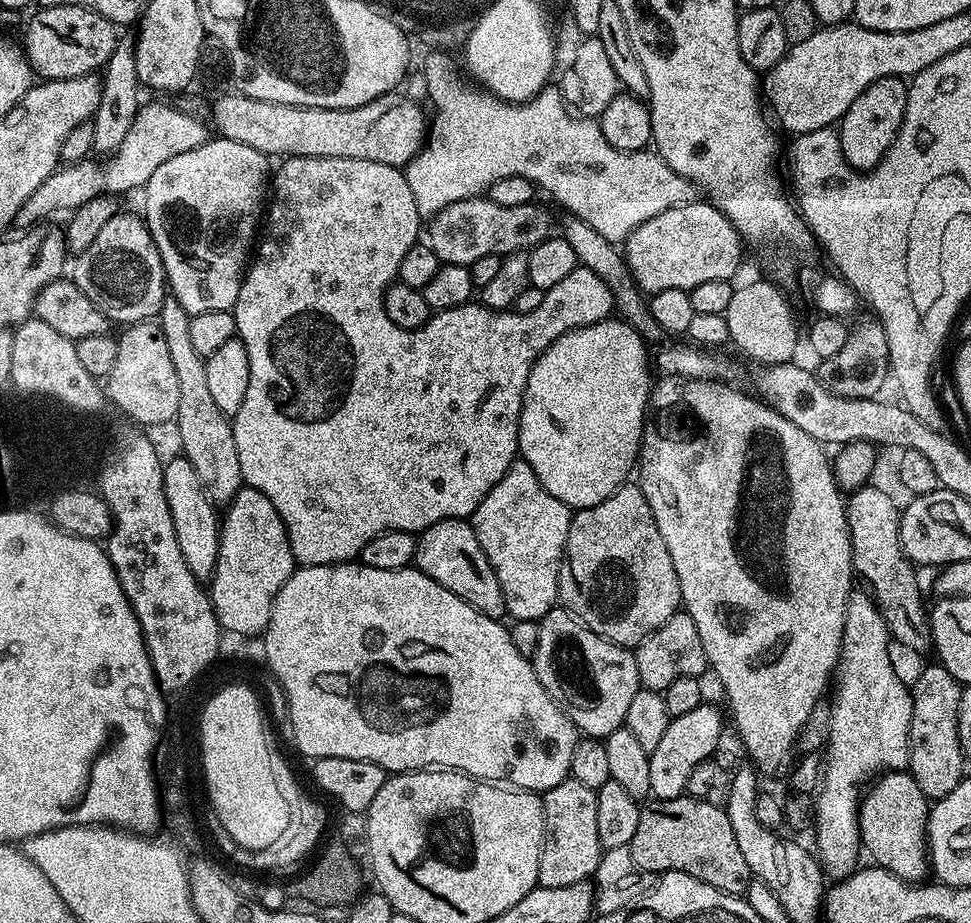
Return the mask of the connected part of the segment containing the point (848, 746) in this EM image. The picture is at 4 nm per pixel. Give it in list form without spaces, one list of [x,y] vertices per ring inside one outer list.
[[[853,591],[848,597],[848,617],[844,623],[840,660],[834,673],[836,693],[832,696],[828,713],[828,760],[826,756],[814,809],[815,851],[825,873],[829,877],[836,876],[832,878],[852,875],[858,867],[856,859],[862,856],[862,789],[883,773],[908,767],[912,693],[909,685],[900,681],[900,676],[892,665],[888,644],[890,645],[888,627],[875,600],[867,591]]]

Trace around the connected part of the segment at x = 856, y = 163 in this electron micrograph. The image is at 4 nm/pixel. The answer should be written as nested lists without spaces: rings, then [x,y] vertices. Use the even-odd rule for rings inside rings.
[[[899,76],[878,78],[878,82],[866,86],[866,90],[854,98],[850,110],[846,110],[846,114],[838,121],[842,154],[849,166],[857,170],[876,167],[902,126],[907,101],[908,84]]]

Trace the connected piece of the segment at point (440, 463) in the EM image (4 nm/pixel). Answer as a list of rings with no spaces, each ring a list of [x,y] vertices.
[[[289,156],[281,164],[284,165],[277,172],[275,169],[274,175],[270,180],[270,199],[266,204],[266,224],[268,220],[268,229],[265,232],[263,229],[262,235],[258,240],[258,247],[255,249],[254,255],[251,257],[250,263],[243,273],[234,309],[236,336],[246,346],[246,354],[250,358],[250,386],[246,386],[246,398],[242,402],[238,414],[232,420],[234,446],[238,446],[238,466],[242,466],[244,484],[247,487],[258,490],[262,494],[266,494],[266,498],[270,498],[270,502],[274,502],[274,510],[278,510],[278,514],[286,526],[286,534],[290,542],[293,561],[300,566],[343,564],[345,562],[355,561],[360,555],[362,546],[366,546],[366,542],[370,542],[370,538],[378,538],[378,534],[382,534],[383,532],[402,530],[403,532],[419,534],[424,529],[434,526],[443,520],[468,520],[471,517],[474,509],[482,502],[482,498],[486,498],[486,494],[490,494],[492,487],[504,477],[506,470],[510,470],[510,466],[515,464],[518,459],[518,449],[520,446],[520,411],[522,410],[522,402],[524,401],[524,387],[528,384],[528,375],[534,366],[534,362],[555,340],[562,338],[562,334],[566,334],[575,328],[590,326],[594,322],[602,322],[603,320],[609,319],[614,312],[612,291],[606,286],[606,282],[602,278],[598,278],[598,274],[594,274],[594,270],[578,266],[569,276],[562,278],[562,282],[558,282],[558,286],[547,289],[542,298],[542,306],[538,306],[538,310],[530,310],[530,314],[522,314],[515,310],[497,310],[487,308],[485,304],[479,302],[469,302],[462,306],[454,306],[453,308],[437,311],[435,314],[429,316],[427,324],[422,325],[420,328],[415,328],[413,332],[410,330],[402,330],[402,326],[394,326],[394,322],[390,322],[390,318],[386,318],[384,291],[387,290],[389,284],[393,283],[399,277],[402,258],[406,258],[406,250],[410,250],[410,246],[417,243],[422,236],[422,217],[418,206],[414,206],[414,194],[410,190],[410,182],[406,182],[403,171],[394,166],[386,166],[382,162],[355,160],[354,158],[330,158],[329,156]]]

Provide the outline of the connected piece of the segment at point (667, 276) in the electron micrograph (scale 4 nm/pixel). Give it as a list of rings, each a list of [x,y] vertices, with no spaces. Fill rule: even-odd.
[[[697,202],[674,206],[662,214],[656,214],[650,218],[650,222],[642,222],[642,226],[635,228],[627,240],[623,241],[622,251],[640,292],[651,294],[679,288],[690,290],[694,286],[702,286],[702,282],[732,280],[740,268],[740,255],[746,252],[746,248],[738,230],[724,212],[719,212],[711,202]]]

